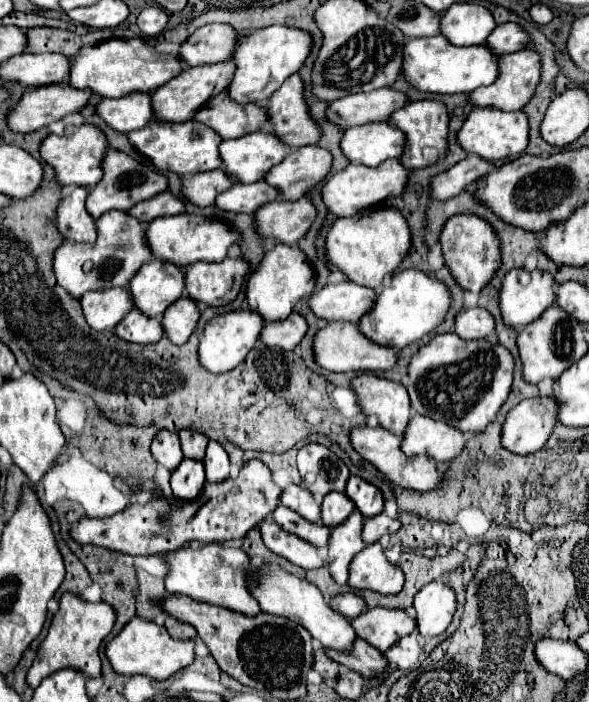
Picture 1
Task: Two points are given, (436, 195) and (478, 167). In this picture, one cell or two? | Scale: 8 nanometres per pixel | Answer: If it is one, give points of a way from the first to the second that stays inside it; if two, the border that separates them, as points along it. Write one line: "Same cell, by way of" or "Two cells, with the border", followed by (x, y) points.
Same cell, by way of (461, 169)

